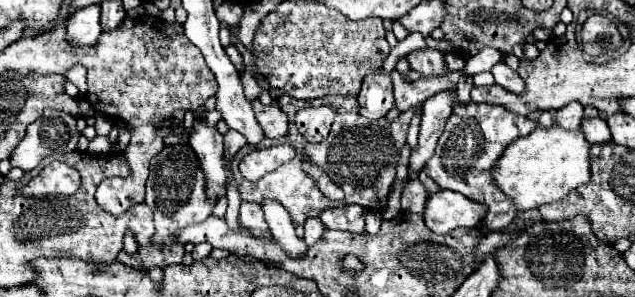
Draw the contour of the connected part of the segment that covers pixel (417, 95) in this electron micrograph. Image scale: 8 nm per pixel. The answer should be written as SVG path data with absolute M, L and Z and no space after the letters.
M392 70L392 84L394 84L394 92L396 92L396 106L406 112L412 106L422 104L424 100L428 100L430 96L442 92L442 90L450 90L458 86L458 80L464 76L464 72L444 72L444 74L436 74L436 76L426 76L420 78L412 84L402 82L402 76L398 70Z

